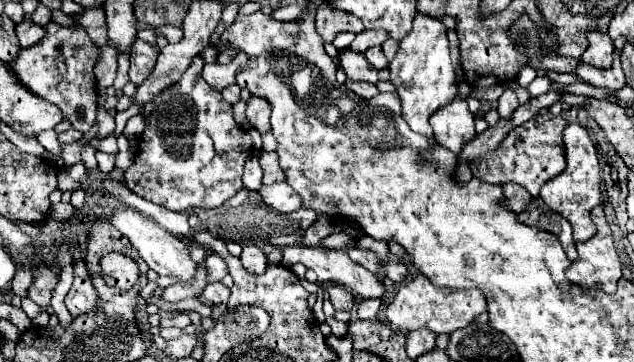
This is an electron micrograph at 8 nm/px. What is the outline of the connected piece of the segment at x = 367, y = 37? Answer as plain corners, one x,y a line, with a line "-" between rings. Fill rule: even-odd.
363,31
357,33
353,43
349,45
349,49
355,49
355,53
363,53
373,45
383,45
383,41
387,41
387,33
385,31

